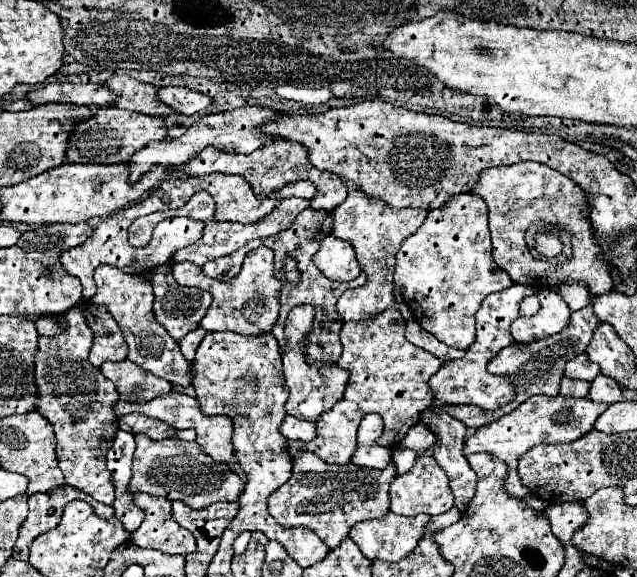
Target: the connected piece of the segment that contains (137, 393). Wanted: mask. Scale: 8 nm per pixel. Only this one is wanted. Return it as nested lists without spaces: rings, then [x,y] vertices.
[[[131,360],[105,362],[101,366],[101,372],[105,378],[109,378],[115,384],[119,396],[129,402],[141,404],[141,402],[165,396],[173,388],[171,382],[167,382],[163,378],[155,378],[153,374],[145,372]]]

